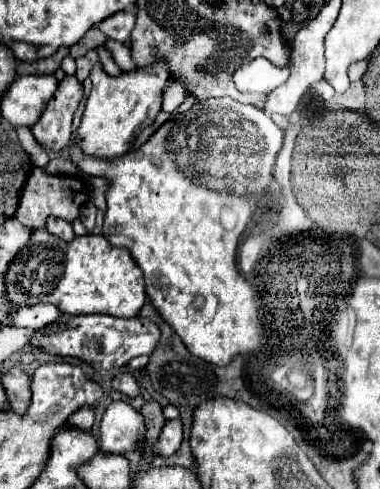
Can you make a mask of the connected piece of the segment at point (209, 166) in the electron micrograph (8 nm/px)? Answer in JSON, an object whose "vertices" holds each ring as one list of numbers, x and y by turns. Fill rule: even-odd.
{"vertices":[[217,97,217,99,207,99,203,103,195,103,193,109,188,110,183,115,179,113,177,119,165,121,135,151,129,151,129,153,125,153,121,157,115,157,115,159,85,157,85,159,77,162,79,169,85,171,85,173,97,175,97,177,103,177,103,179,109,181,109,189,105,193,105,197,107,197,107,211,105,211,105,223,103,223,103,235,105,235,105,239,109,239,111,245,125,247,125,249,129,249,133,253,133,259,137,261,137,265,143,271,147,295,149,295,151,303,155,305,155,309,159,309,161,317,169,325,173,325,173,329,177,331,177,335,181,335,181,339,185,341,187,349,195,357,201,357,203,361,209,361,213,365,227,365,235,355,239,355,239,353,251,353,251,351,255,351,255,349,261,347,261,333,259,333,255,293,253,293,251,283,245,281,245,277,237,269,237,247,239,247,239,239,241,239,243,231,247,229,247,223,251,221,253,211,259,207,259,201,269,191,269,185,273,181,275,161,277,161,277,155,279,155,279,151,283,147,283,139,285,139,285,131,263,109,259,109,255,105,239,103,239,101,231,99,231,97]]}

